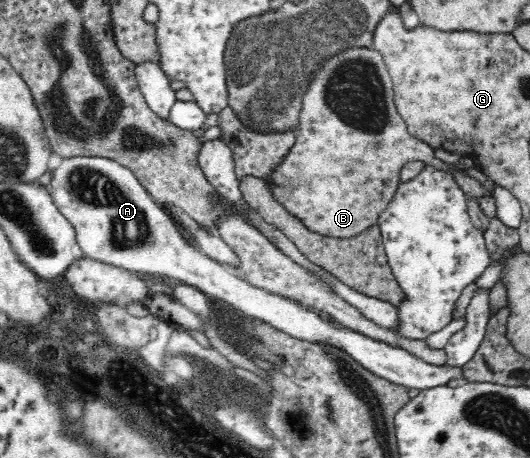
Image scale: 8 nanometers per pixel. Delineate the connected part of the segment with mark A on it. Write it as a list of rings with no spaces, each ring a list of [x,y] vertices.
[[[76,158],[63,159],[61,165],[54,170],[54,178],[50,183],[51,195],[55,200],[55,205],[59,208],[70,224],[75,228],[76,238],[82,252],[87,257],[99,260],[106,264],[122,266],[132,272],[142,274],[160,274],[168,276],[174,280],[180,280],[188,286],[196,286],[214,304],[219,303],[231,310],[240,310],[244,316],[249,316],[255,320],[260,320],[271,326],[274,331],[281,332],[282,335],[289,336],[294,340],[301,340],[305,343],[317,344],[321,347],[335,348],[340,352],[345,352],[361,366],[380,376],[397,386],[418,392],[428,392],[436,388],[450,388],[452,384],[462,384],[464,382],[463,368],[434,368],[421,360],[413,358],[407,352],[376,342],[367,336],[362,336],[357,332],[352,332],[345,326],[332,323],[330,318],[326,318],[322,313],[318,313],[310,307],[306,307],[298,301],[260,290],[245,280],[235,275],[232,268],[228,268],[212,260],[204,254],[196,244],[188,242],[188,235],[182,236],[182,232],[176,226],[174,218],[170,217],[170,211],[160,207],[150,194],[150,191],[139,181],[139,177],[131,169],[117,164],[108,158]]]

